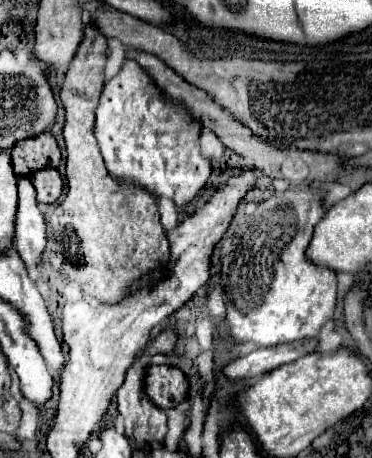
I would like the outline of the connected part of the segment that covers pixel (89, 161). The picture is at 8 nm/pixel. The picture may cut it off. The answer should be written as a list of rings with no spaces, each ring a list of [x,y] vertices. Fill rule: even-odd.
[[[88,26],[60,90],[60,100],[66,112],[62,136],[68,152],[68,194],[60,204],[62,214],[56,220],[50,220],[46,254],[54,258],[50,264],[60,272],[64,282],[76,282],[80,286],[84,298],[100,304],[118,304],[126,292],[134,292],[134,284],[138,284],[142,276],[148,276],[150,272],[166,272],[170,244],[160,224],[154,196],[146,190],[118,184],[104,168],[102,154],[92,134],[94,110],[102,92],[104,64],[106,38],[94,26]]]

